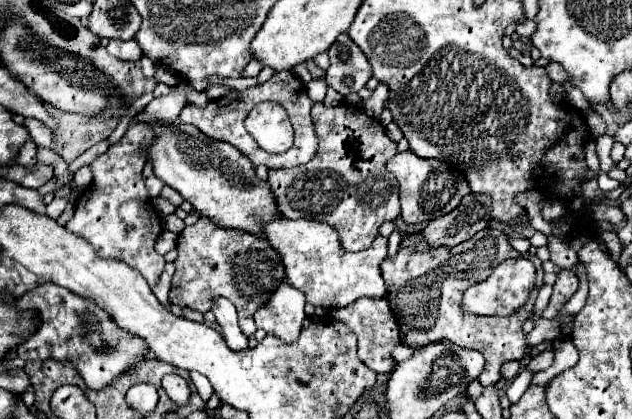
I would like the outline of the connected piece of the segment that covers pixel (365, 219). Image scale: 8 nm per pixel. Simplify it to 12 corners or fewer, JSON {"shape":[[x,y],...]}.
{"shape":[[312,105],[316,157],[270,169],[286,219],[334,227],[344,251],[400,215],[394,157],[360,107]]}

